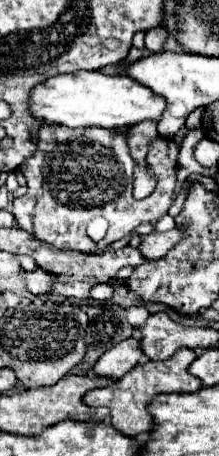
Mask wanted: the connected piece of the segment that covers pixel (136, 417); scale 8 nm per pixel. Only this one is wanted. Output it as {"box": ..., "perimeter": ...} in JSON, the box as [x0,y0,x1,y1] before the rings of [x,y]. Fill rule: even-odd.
{"box":[84,347,202,439],"perimeter":[[[184,347],[184,349],[178,349],[166,361],[138,363],[132,371],[128,371],[124,377],[120,377],[112,385],[88,391],[84,395],[84,403],[88,407],[108,407],[110,409],[110,425],[114,429],[120,429],[122,435],[144,439],[152,429],[152,417],[148,415],[148,403],[150,403],[152,395],[172,393],[172,391],[198,391],[202,387],[200,379],[196,379],[188,373],[188,367],[194,359],[196,359],[196,353],[192,349]]]}

